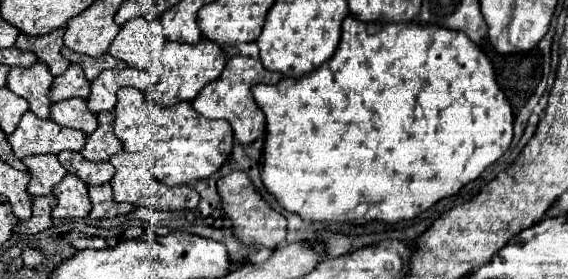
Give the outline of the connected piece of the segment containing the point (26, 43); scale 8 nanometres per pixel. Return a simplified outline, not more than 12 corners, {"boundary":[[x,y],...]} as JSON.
{"boundary":[[64,27],[40,37],[18,35],[20,51],[32,51],[60,75],[70,65],[62,55]]}

